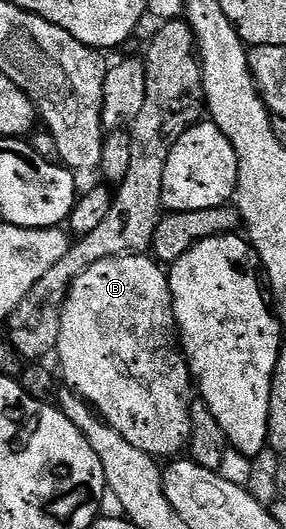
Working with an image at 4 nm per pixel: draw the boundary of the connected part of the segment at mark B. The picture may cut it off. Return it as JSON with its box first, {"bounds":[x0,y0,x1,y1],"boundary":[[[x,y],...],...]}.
{"bounds":[55,256,195,459],"boundary":[[[152,256],[108,257],[91,267],[87,267],[87,271],[83,271],[83,275],[79,275],[73,280],[73,285],[69,288],[69,294],[63,307],[61,326],[59,327],[59,343],[55,350],[55,357],[61,360],[62,370],[60,369],[60,372],[63,374],[64,384],[78,397],[88,401],[98,414],[103,415],[104,420],[112,429],[119,431],[119,435],[123,435],[123,439],[127,439],[127,443],[131,443],[133,447],[139,447],[139,451],[147,451],[158,459],[173,459],[180,454],[177,452],[184,445],[186,448],[192,442],[191,398],[195,393],[195,385],[191,380],[189,362],[185,359],[179,340],[179,330],[175,319],[175,311],[173,310],[173,296],[169,290],[169,275]]]}

